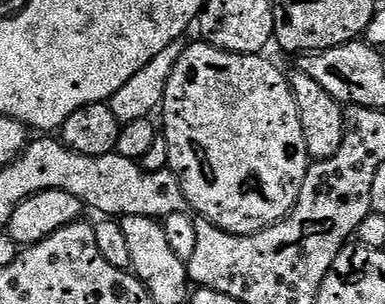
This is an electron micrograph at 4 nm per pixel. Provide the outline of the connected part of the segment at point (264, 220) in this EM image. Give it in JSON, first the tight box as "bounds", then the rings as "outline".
{"bounds":[160,41,311,235],"outline":[[[197,41],[186,43],[180,53],[180,61],[176,61],[176,69],[172,69],[172,77],[168,77],[168,89],[164,89],[164,97],[160,108],[160,131],[167,141],[169,170],[178,179],[184,197],[190,202],[190,211],[201,218],[233,235],[255,235],[268,229],[273,223],[279,223],[290,213],[300,197],[300,189],[304,185],[304,177],[311,165],[308,145],[304,145],[304,129],[300,129],[300,113],[296,109],[296,101],[292,97],[290,80],[287,72],[281,71],[274,63],[269,63],[262,55],[237,55],[213,47],[211,43]]]}

